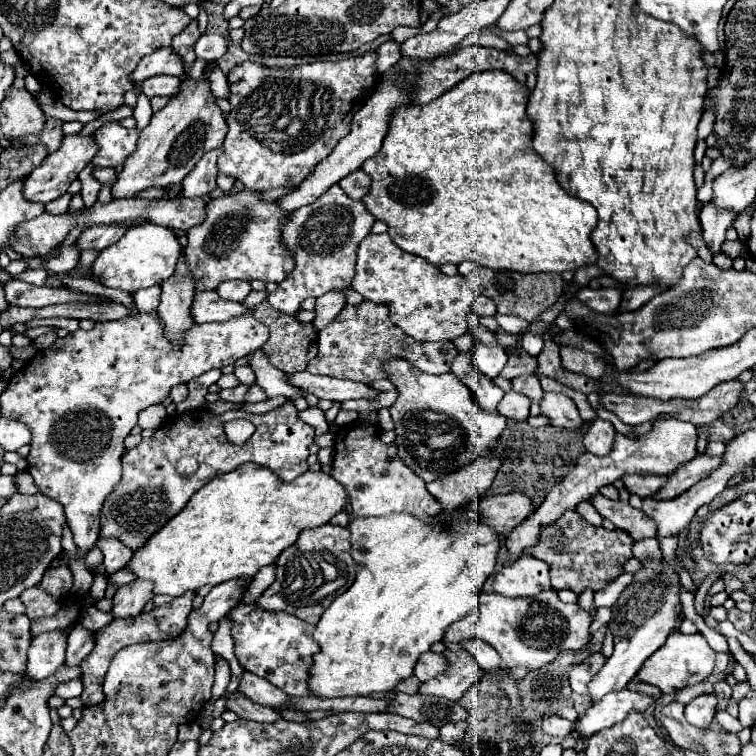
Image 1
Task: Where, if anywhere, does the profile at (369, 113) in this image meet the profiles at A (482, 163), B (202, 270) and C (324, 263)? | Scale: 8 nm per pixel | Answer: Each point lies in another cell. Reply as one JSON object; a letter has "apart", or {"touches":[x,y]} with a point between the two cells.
{"A":{"touches":[385,134]},"B":{"touches":[279,208]},"C":{"touches":[315,200]}}

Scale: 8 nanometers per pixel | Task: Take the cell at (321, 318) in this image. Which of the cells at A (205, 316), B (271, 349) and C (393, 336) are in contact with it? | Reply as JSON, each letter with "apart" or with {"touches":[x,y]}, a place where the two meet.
{"A":"apart","B":{"touches":[312,329]},"C":{"touches":[332,319]}}

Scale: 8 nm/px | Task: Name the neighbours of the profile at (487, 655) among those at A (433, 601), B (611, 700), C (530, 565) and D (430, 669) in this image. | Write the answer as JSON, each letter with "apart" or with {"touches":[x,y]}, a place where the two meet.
{"A":"apart","B":"apart","C":"apart","D":"apart"}

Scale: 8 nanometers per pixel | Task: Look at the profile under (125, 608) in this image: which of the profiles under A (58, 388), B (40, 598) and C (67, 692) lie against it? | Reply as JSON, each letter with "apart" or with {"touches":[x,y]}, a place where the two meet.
{"A":"apart","B":"apart","C":"apart"}

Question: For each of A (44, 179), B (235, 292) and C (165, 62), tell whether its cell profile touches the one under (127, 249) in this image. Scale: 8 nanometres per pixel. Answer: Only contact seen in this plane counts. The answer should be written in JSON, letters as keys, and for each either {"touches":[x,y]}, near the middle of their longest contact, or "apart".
{"A":"apart","B":"apart","C":"apart"}

